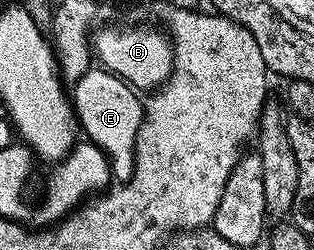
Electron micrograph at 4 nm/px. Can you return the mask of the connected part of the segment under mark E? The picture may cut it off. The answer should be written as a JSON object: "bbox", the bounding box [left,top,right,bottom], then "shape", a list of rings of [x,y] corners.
{"bbox":[72,68,144,184],"shape":[[[105,68],[86,70],[72,86],[72,105],[81,133],[109,158],[110,173],[118,184],[126,182],[134,171],[134,145],[144,113],[143,99],[138,97],[137,89]]]}

